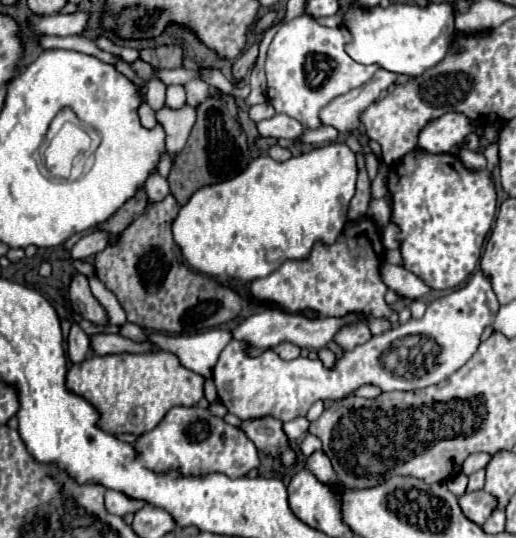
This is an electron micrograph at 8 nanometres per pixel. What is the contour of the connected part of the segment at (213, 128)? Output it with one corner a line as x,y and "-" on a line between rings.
211,94
197,106
195,126
187,138
185,148
173,160
171,172
167,176
171,194
179,204
185,204
197,188
235,176
249,164
249,160
249,144
237,120
235,98
231,94

